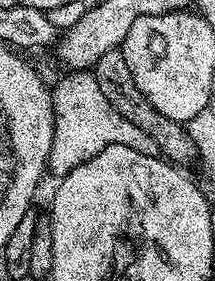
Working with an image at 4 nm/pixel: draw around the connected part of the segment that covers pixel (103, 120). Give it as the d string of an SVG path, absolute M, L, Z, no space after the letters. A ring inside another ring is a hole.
M73 70L65 75L69 76L63 77L57 85L52 85L51 88L53 98L53 141L51 142L47 168L50 173L54 172L54 177L60 178L67 175L71 170L75 170L75 166L87 162L92 156L99 154L99 150L103 150L107 146L131 146L131 150L139 150L139 154L158 155L157 147L151 137L137 126L127 123L126 120L121 118L118 111L111 106L111 102L107 102L107 98L103 96L95 82L92 71Z

